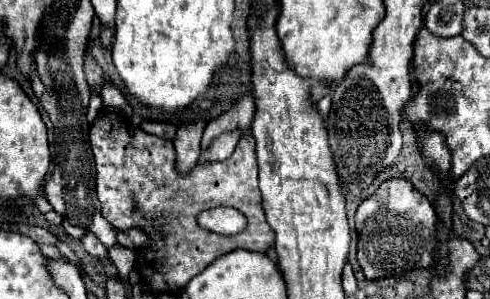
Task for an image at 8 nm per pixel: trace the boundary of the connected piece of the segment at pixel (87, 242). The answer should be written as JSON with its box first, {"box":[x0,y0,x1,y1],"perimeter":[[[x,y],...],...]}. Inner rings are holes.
{"box":[81,231,107,257],"perimeter":[[[87,231],[87,235],[81,239],[81,243],[85,245],[87,253],[91,253],[93,257],[107,257],[107,249],[103,247],[103,243],[95,237],[95,233]]]}

